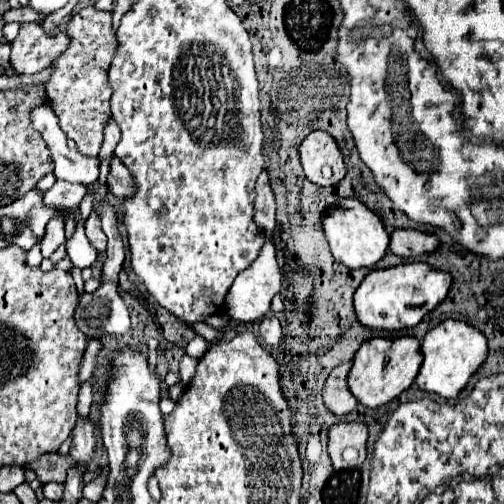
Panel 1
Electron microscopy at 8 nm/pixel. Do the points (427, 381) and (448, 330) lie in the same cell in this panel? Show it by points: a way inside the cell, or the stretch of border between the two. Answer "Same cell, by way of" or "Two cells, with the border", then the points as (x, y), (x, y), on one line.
Same cell, by way of (441, 369)

